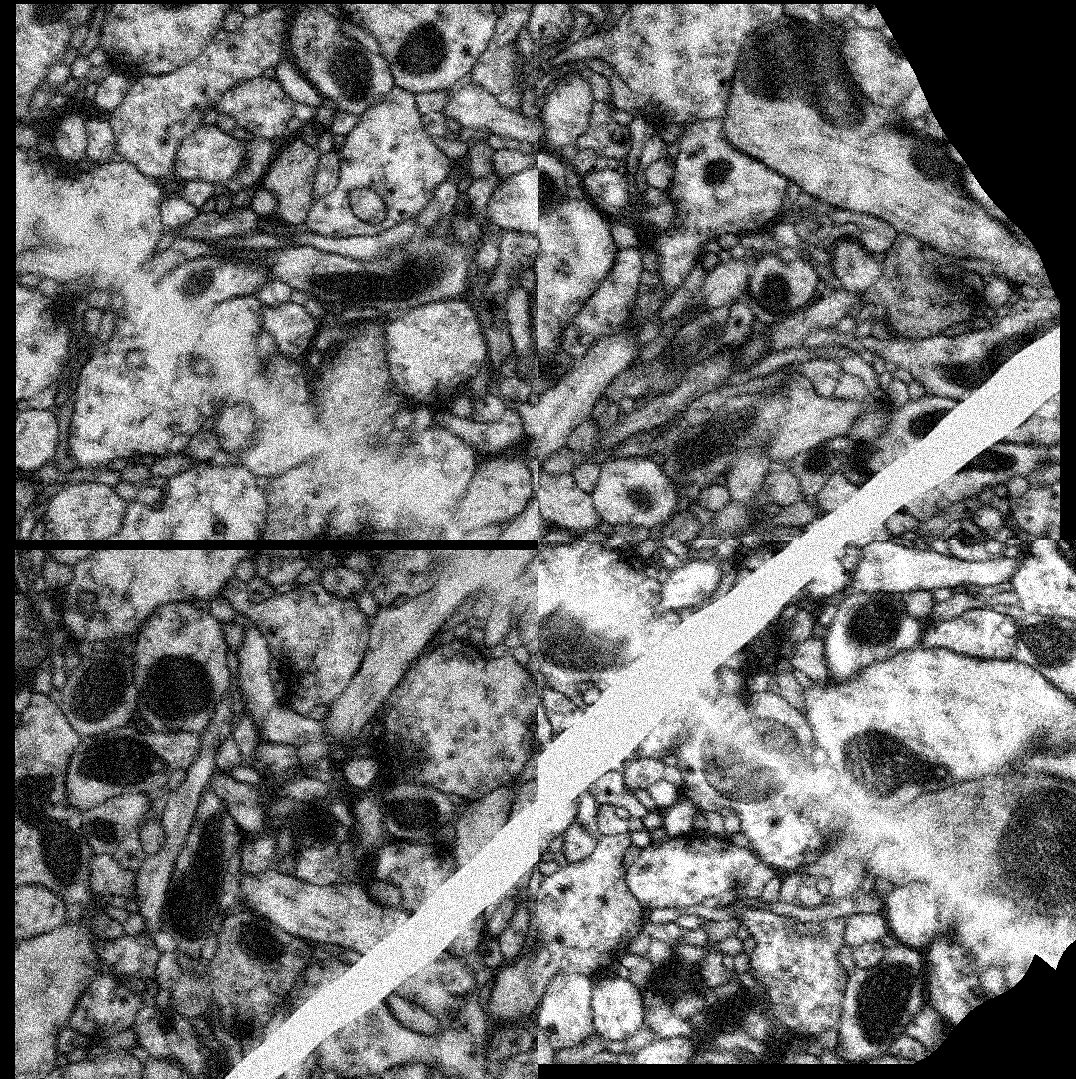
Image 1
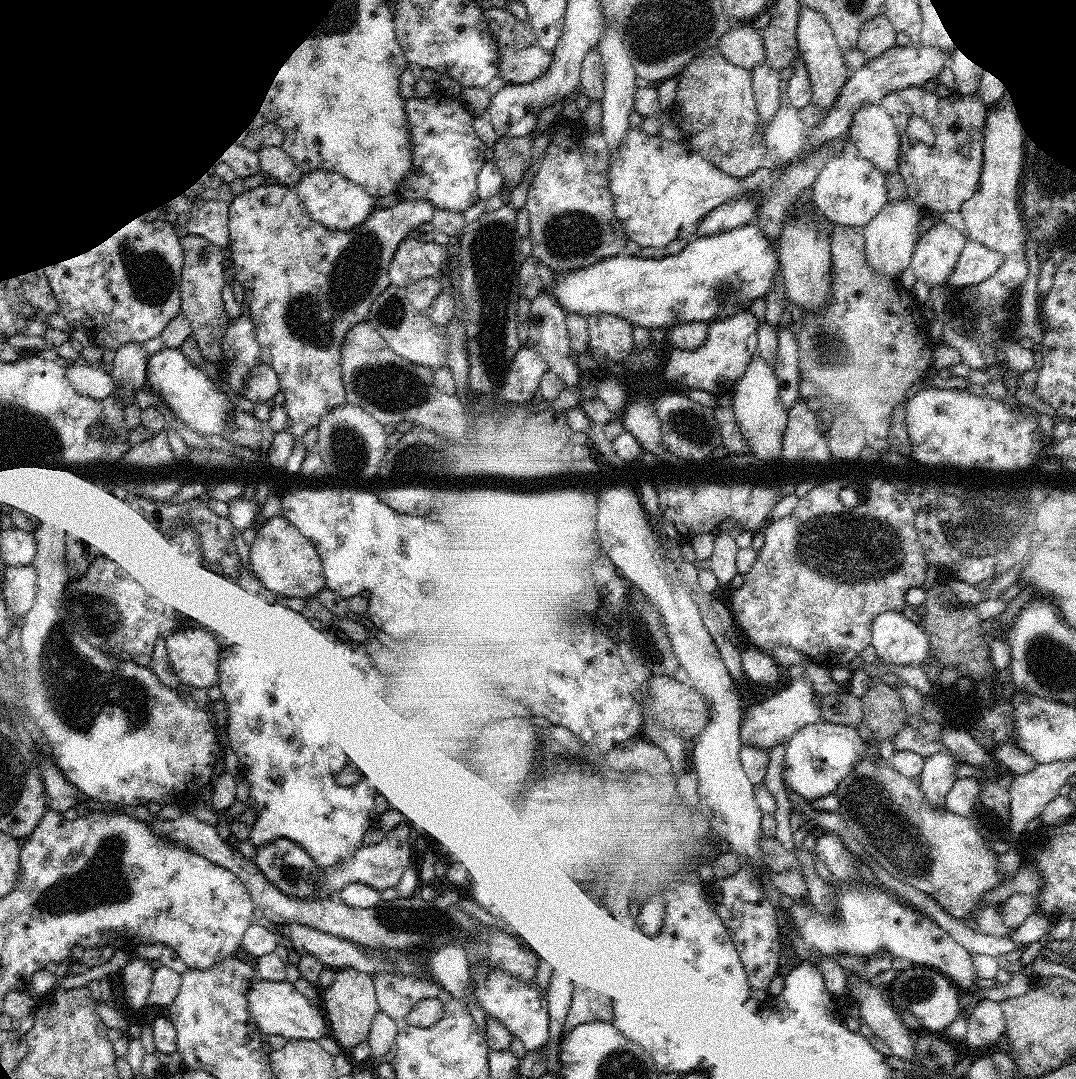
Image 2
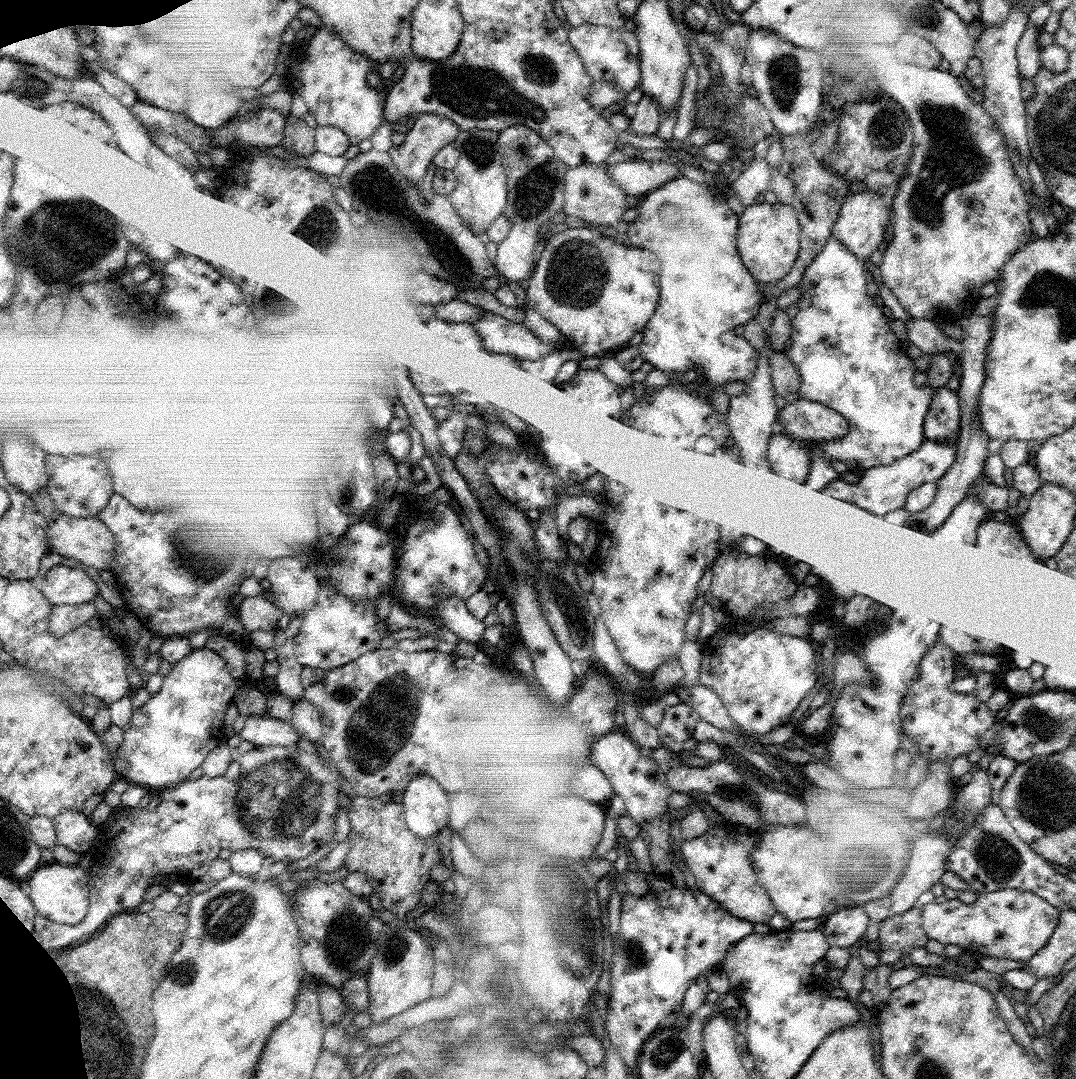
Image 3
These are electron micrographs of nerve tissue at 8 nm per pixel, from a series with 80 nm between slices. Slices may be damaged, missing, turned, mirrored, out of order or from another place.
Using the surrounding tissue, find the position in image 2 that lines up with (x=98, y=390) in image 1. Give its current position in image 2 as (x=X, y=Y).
(x=250, y=730)

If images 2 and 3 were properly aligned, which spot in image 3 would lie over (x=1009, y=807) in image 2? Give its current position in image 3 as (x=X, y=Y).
(x=483, y=1001)

